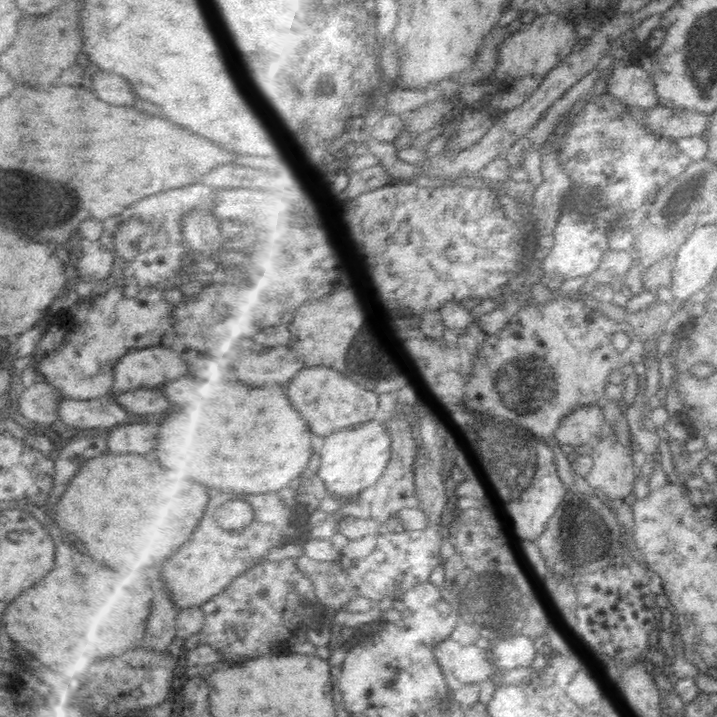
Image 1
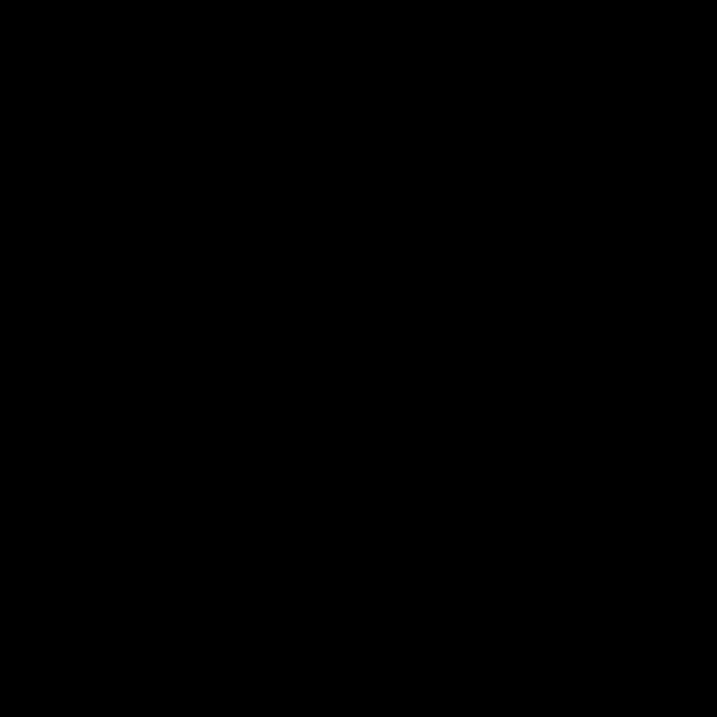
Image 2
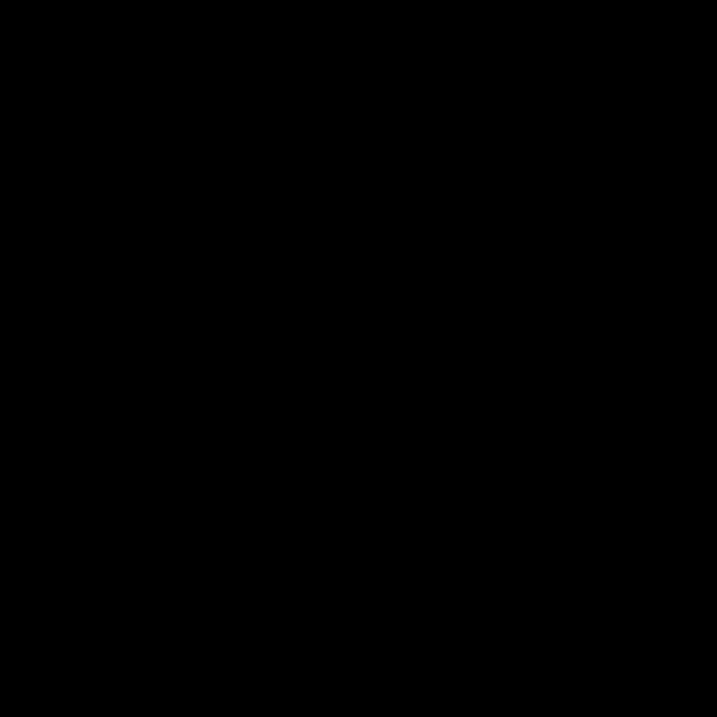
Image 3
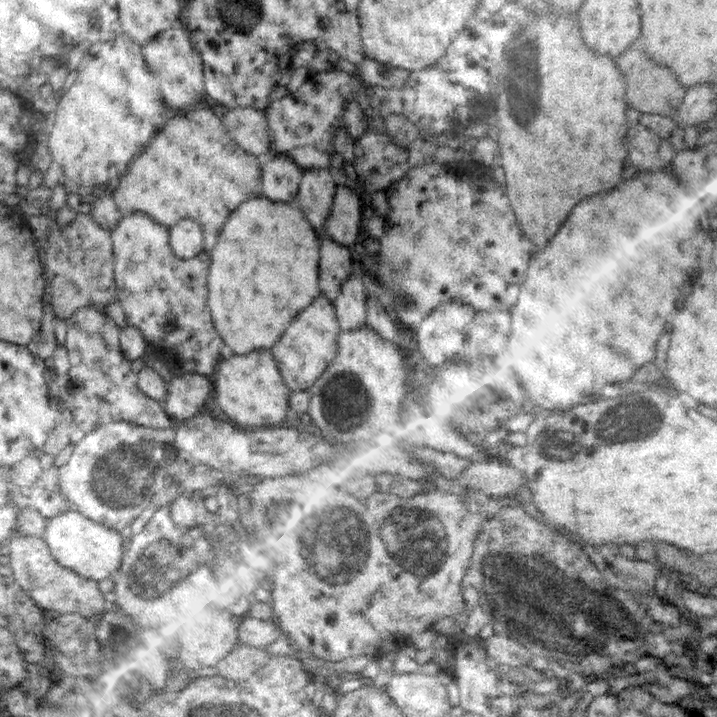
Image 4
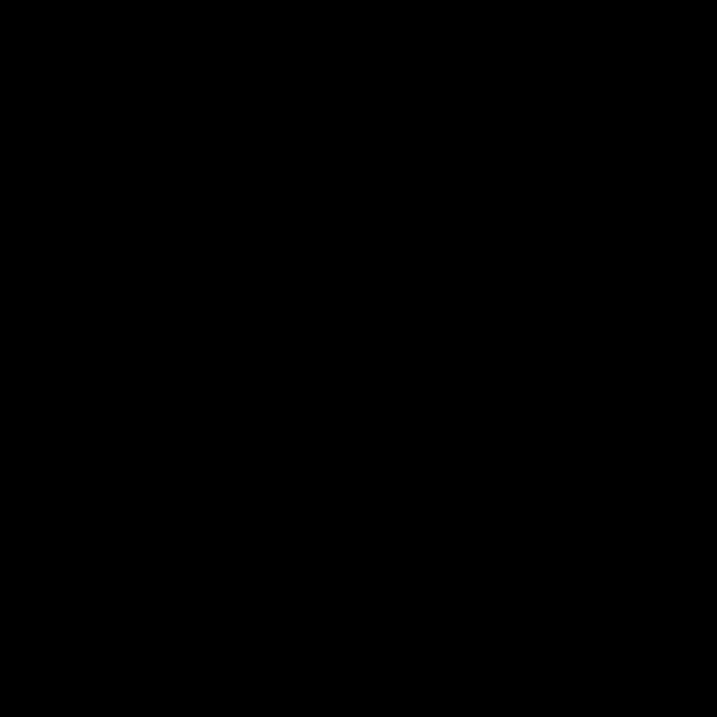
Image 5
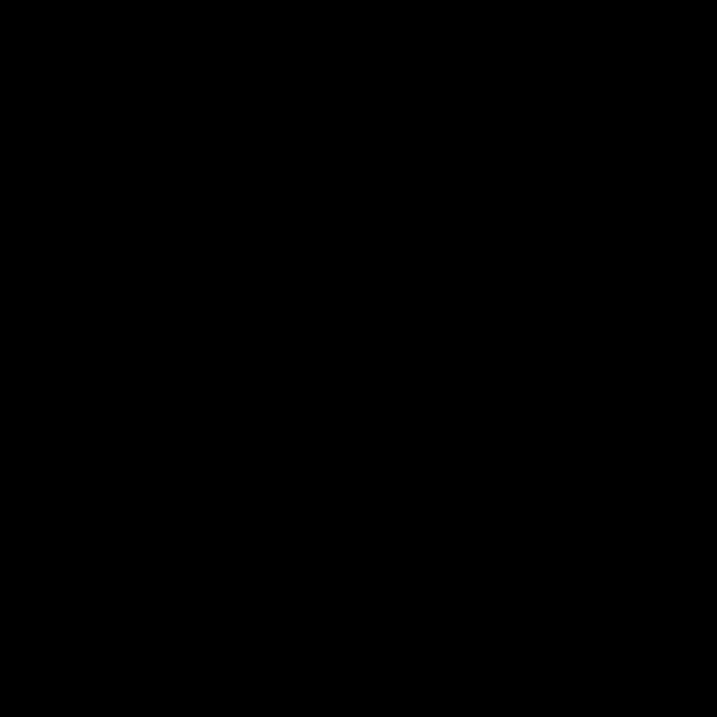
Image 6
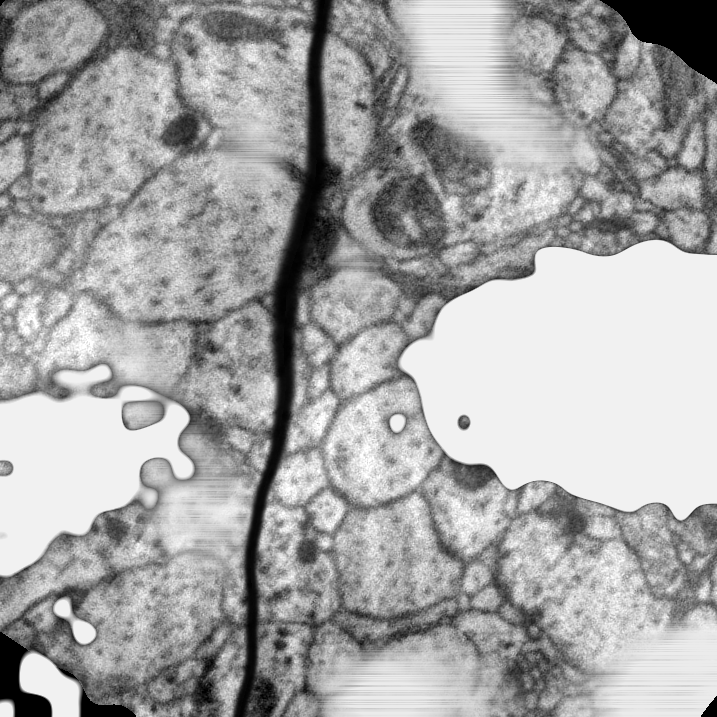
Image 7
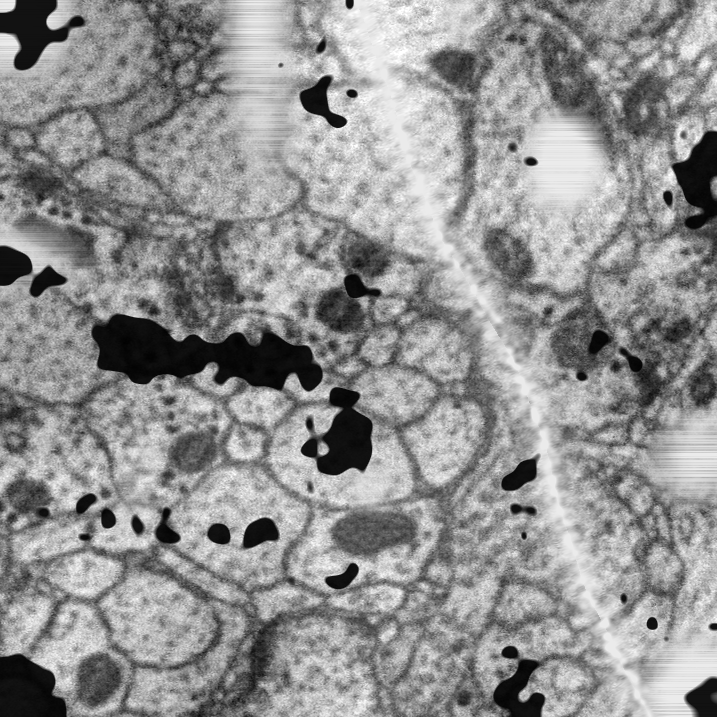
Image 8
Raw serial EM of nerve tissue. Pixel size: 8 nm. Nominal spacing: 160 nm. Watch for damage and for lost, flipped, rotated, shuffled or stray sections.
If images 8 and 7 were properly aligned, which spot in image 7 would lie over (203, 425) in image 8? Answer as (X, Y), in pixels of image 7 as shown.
(296, 520)

